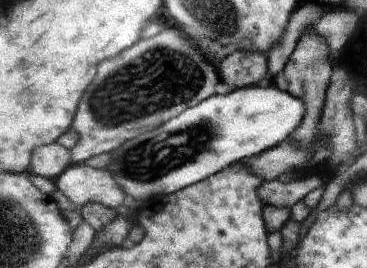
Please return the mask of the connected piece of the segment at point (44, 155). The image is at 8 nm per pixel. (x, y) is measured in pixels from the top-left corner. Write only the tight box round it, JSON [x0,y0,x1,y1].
[31,142,73,182]

